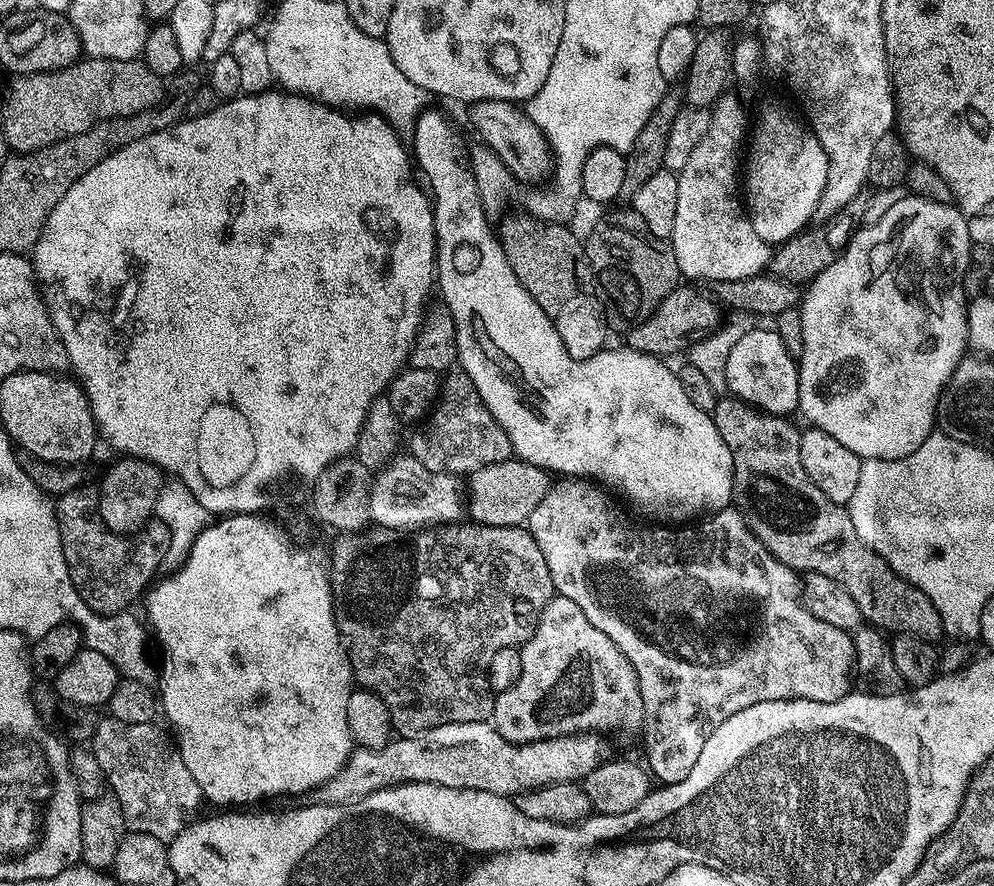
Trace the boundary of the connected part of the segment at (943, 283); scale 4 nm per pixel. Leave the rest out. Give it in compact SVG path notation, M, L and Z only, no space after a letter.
M909 194L902 202L897 202L878 222L868 227L858 227L856 233L852 236L852 241L845 248L842 248L842 254L837 255L834 262L830 262L830 266L826 266L826 270L822 270L822 274L818 274L816 279L807 285L806 291L803 293L802 299L798 305L802 314L802 354L798 357L798 367L800 369L800 385L798 386L798 398L800 399L799 415L804 415L808 419L807 423L818 430L826 430L826 434L831 434L837 442L842 442L842 446L846 446L846 450L854 450L854 454L858 454L861 461L865 460L897 460L898 458L906 458L906 454L914 454L914 450L918 450L918 446L922 446L922 442L926 437L933 435L934 425L936 423L936 403L940 401L940 391L944 389L944 385L952 377L957 365L966 355L966 349L969 347L968 342L968 305L969 301L964 294L964 276L968 273L968 263L972 261L972 232L968 229L968 217L956 207L955 203L943 204L942 202L930 202L921 196Z

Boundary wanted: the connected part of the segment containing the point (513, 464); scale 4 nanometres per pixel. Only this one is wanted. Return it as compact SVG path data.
M509 458L498 464L491 464L467 477L466 486L470 491L468 508L470 516L472 512L471 519L477 524L503 528L527 525L530 514L534 514L538 502L546 498L553 483L553 477L545 468L539 468L525 460Z

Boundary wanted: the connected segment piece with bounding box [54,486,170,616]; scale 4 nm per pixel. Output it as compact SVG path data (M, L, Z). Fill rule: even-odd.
M87 486L75 488L66 494L55 497L54 503L68 573L72 579L72 585L76 587L78 594L86 602L86 606L90 606L95 612L100 612L104 616L131 609L132 603L140 595L141 599L145 595L146 589L153 583L154 577L157 575L155 572L159 570L160 563L165 563L168 560L168 551L170 550L170 530L168 527L161 520L153 518L138 532L126 536L119 536L116 532L111 532L100 521L97 493L93 489L91 492Z

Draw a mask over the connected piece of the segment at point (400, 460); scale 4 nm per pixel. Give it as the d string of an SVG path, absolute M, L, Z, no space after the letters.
M410 454L399 455L388 467L375 473L370 514L381 528L393 528L395 532L411 534L455 524L463 517L460 516L463 512L465 515L466 492L461 477L448 472L426 470L426 466L422 466L422 462Z

